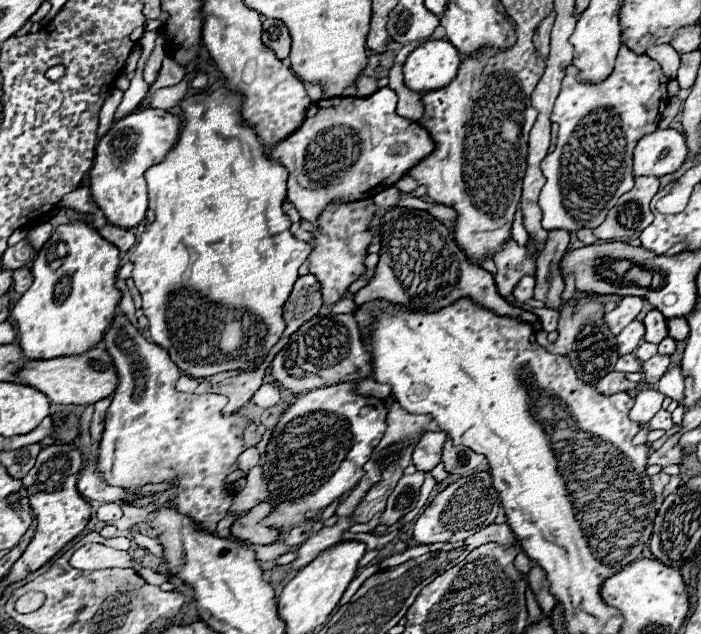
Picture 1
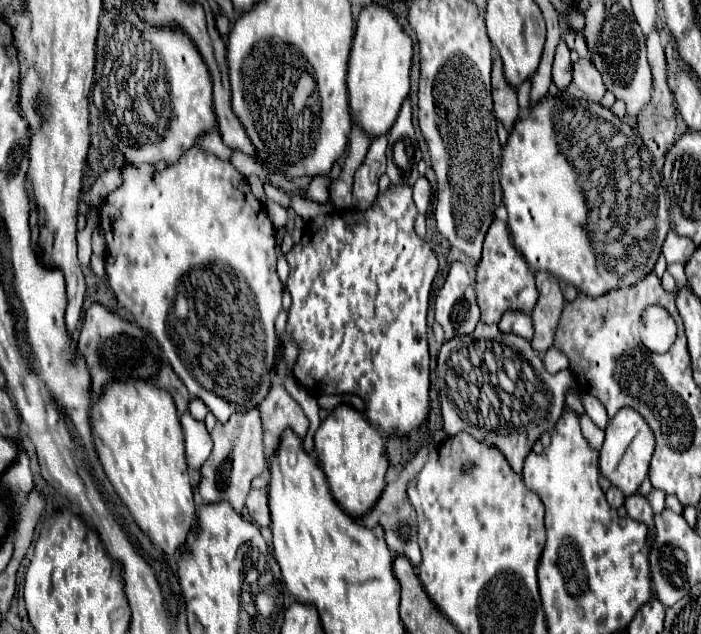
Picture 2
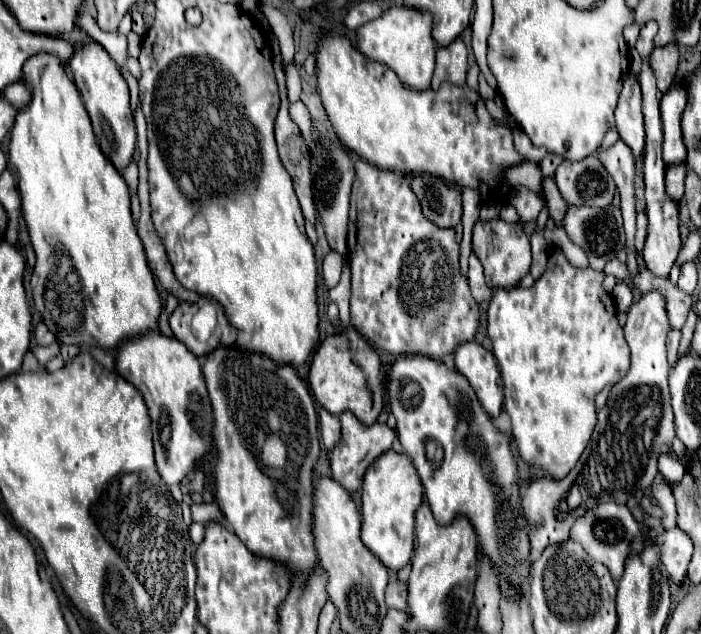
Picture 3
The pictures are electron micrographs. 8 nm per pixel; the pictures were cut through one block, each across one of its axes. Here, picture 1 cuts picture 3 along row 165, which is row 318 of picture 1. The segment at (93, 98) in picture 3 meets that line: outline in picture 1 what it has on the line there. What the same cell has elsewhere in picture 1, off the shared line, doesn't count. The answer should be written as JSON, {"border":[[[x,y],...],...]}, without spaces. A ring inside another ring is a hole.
{"border":[[[124,314],[114,316],[104,334],[104,344],[114,360],[118,386],[106,414],[98,472],[108,484],[130,492],[124,502],[146,498],[134,494],[136,488],[176,478],[180,488],[174,498],[176,510],[190,516],[200,530],[214,532],[234,498],[234,486],[226,484],[224,478],[238,470],[236,458],[246,450],[242,432],[250,420],[238,414],[222,414],[226,396],[176,392],[180,368],[164,348],[148,342]]]}

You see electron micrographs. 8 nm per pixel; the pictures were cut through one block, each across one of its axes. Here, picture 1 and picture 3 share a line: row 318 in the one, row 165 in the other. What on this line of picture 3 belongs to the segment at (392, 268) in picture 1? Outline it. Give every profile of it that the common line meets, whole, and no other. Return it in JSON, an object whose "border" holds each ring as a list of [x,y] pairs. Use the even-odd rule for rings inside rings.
{"border":[[[524,162],[520,166],[512,166],[512,170],[506,170],[506,180],[512,188],[524,186],[524,188],[536,192],[538,196],[544,196],[544,192],[542,192],[542,172],[540,172],[538,164]]]}

